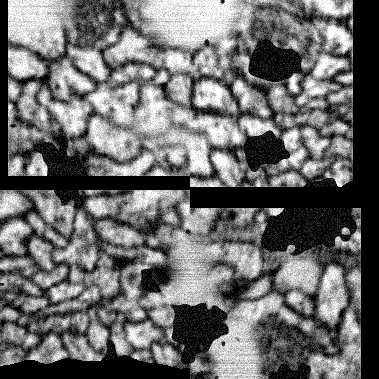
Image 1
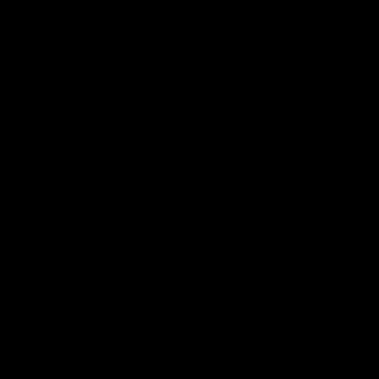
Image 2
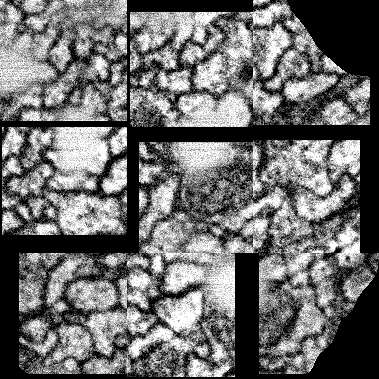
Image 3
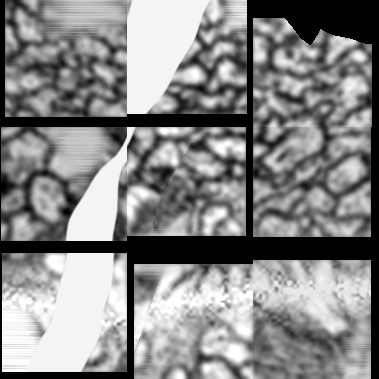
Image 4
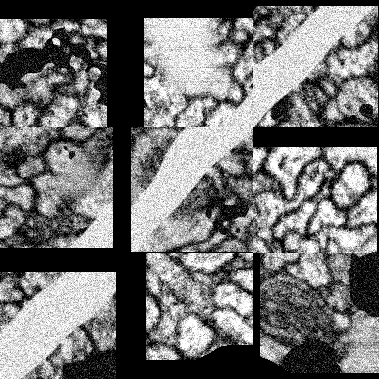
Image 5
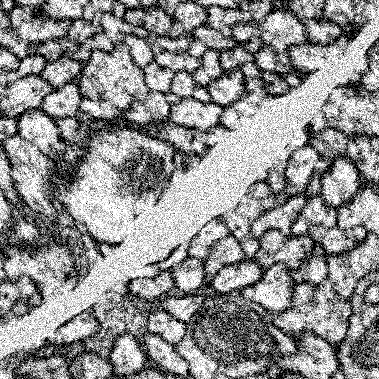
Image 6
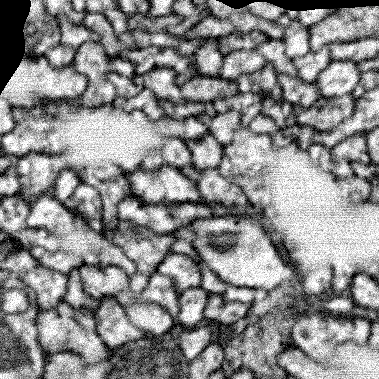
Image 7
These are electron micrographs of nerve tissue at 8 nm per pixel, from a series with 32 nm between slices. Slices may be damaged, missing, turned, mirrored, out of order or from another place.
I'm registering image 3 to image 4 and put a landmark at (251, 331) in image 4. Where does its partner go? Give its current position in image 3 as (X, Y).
(275, 273)

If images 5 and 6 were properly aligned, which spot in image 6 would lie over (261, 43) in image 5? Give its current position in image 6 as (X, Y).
(240, 67)

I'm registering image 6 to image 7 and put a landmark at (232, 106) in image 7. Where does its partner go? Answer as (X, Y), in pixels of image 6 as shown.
(130, 31)

